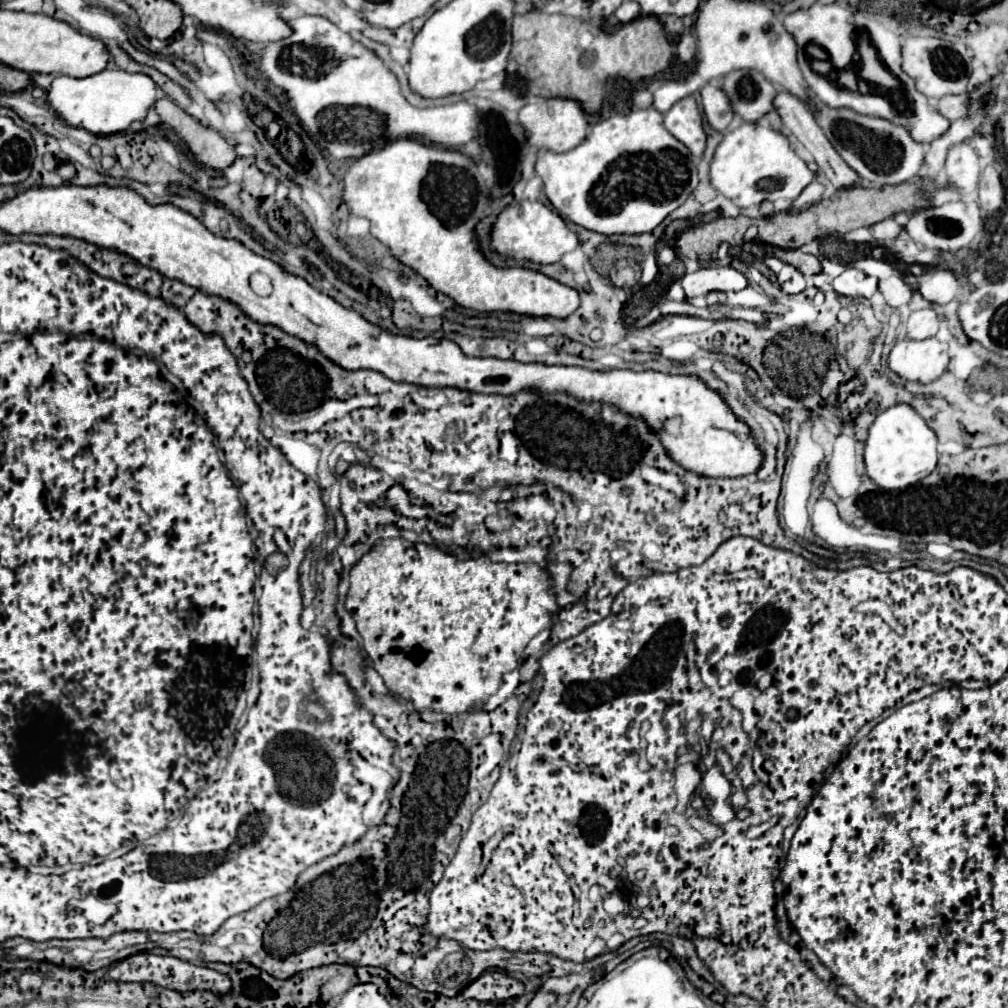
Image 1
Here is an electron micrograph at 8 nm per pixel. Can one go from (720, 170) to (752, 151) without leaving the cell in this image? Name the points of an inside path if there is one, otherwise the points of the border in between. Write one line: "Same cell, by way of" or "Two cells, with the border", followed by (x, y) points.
Same cell, by way of (734, 160)

